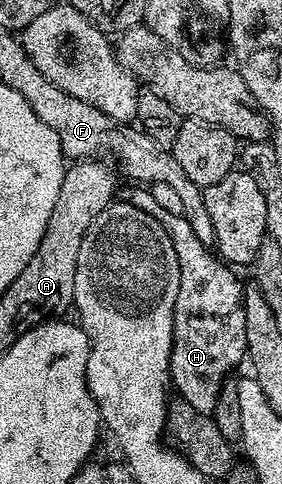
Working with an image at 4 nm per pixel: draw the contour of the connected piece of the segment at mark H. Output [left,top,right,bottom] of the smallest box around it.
[126,186,246,414]

